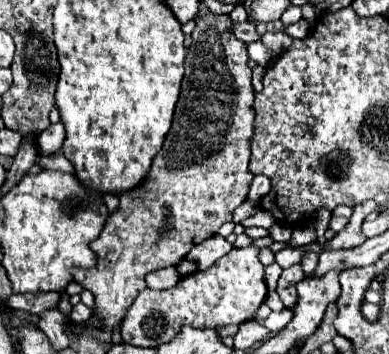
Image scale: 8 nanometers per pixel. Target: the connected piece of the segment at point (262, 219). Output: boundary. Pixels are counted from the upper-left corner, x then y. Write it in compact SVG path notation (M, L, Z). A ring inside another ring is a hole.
M258 210L252 218L246 218L246 222L242 222L244 226L262 226L262 228L270 228L276 222L276 218L268 212L268 210Z

